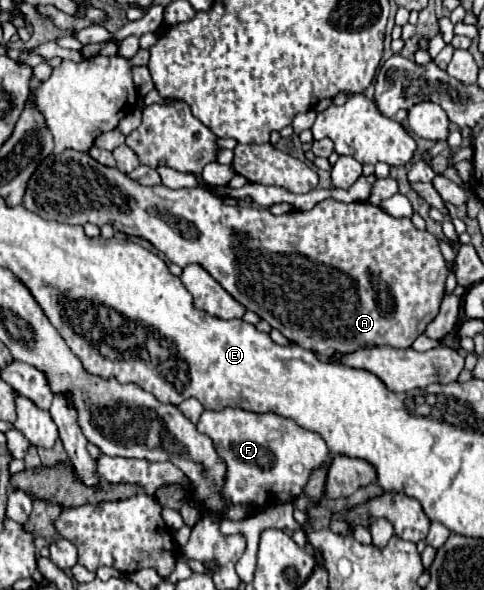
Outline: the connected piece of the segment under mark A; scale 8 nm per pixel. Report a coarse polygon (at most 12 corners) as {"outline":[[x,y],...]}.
{"outline":[[50,154],[24,206],[202,264],[320,356],[410,348],[448,272],[374,204],[274,216]]}

